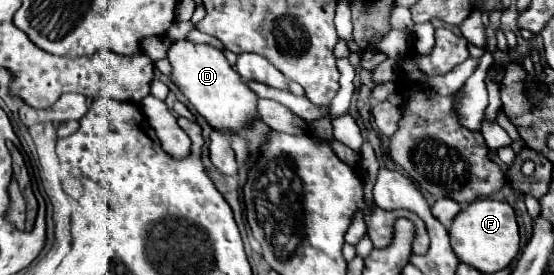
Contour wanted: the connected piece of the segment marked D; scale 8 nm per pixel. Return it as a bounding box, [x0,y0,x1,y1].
[167,40,257,132]

